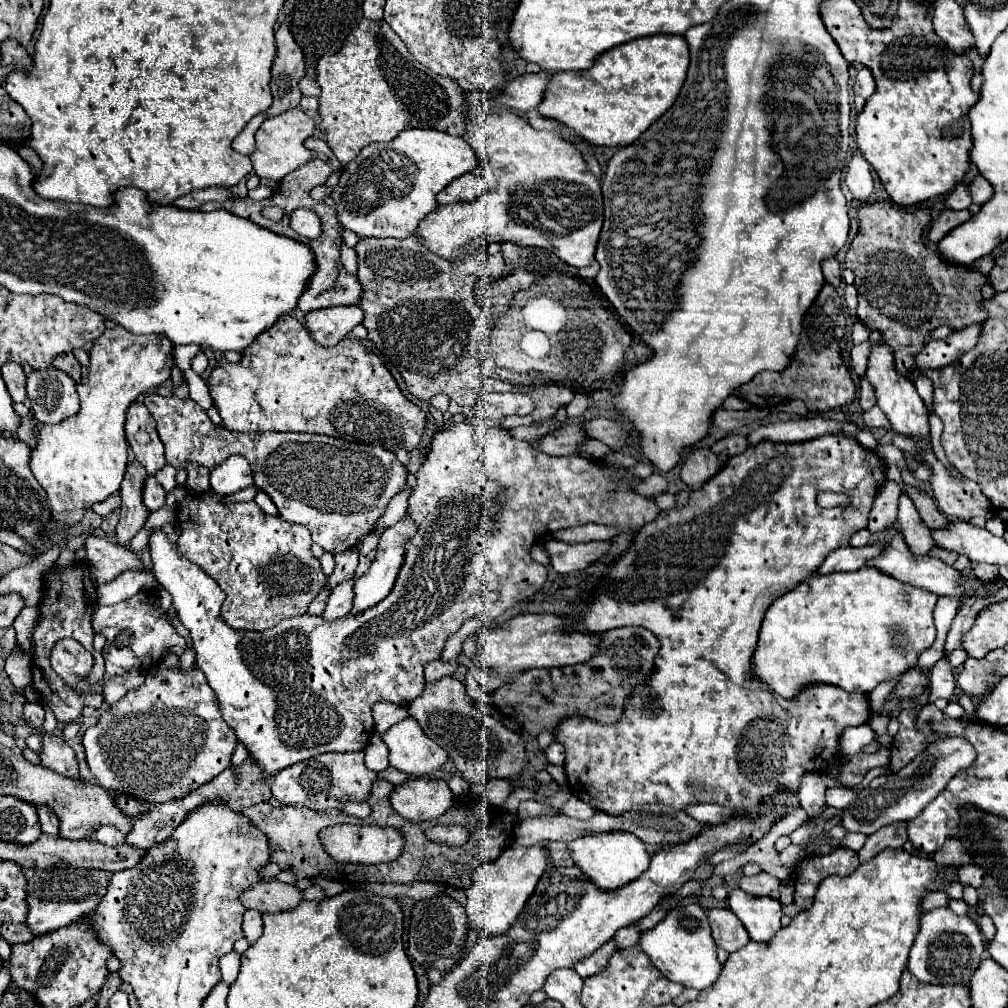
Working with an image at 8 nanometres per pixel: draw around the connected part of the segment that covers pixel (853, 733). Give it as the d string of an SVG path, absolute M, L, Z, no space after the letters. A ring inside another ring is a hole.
M858 725L858 727L846 727L840 735L838 749L842 755L856 755L866 747L874 737L874 731L870 725Z

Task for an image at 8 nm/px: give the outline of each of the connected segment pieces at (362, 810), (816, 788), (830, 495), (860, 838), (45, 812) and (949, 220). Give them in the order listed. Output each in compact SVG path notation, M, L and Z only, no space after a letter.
M348 802L344 804L342 811L347 815L364 819L371 814L371 807L367 802Z
M804 773L800 789L798 789L800 805L808 811L810 817L818 815L822 811L824 803L824 791L822 791L822 779L818 773Z
M824 491L818 494L817 503L822 508L830 508L838 505L847 505L850 503L850 499L846 494Z
M848 833L846 839L842 841L842 845L848 847L848 849L856 849L856 851L860 851L862 845L864 845L864 841L866 841L866 835L862 835L862 833Z
M36 805L36 809L38 809L38 819L40 819L42 831L48 833L48 835L58 835L58 817L56 817L56 813L48 805Z
M952 209L942 211L940 217L938 217L938 221L936 221L936 225L930 229L927 240L938 243L948 231L952 231L952 229L958 227L958 225L962 225L962 223L968 221L970 217L972 217L972 213L970 213L968 209L964 209L964 211L952 211Z

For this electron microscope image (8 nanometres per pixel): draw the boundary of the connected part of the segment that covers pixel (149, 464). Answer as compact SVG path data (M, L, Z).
M132 403L126 413L126 439L148 475L154 475L166 465L164 445L158 437L154 417L142 403Z

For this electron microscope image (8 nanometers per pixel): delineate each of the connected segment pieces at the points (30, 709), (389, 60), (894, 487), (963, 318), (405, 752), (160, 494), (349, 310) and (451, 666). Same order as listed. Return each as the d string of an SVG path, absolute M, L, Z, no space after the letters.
M26 703L24 705L24 719L30 727L42 727L44 723L44 709L38 703Z
M363 19L356 31L348 35L342 49L330 57L322 57L318 61L318 85L322 89L318 101L320 101L320 129L326 137L326 143L338 157L342 165L356 159L362 147L374 143L374 141L392 141L408 127L422 127L422 129L440 129L450 135L464 135L466 131L466 95L458 87L458 83L450 77L436 75L428 67L424 67L420 61L412 59L408 53L408 47L402 43L402 39L394 33L394 29L386 21L372 21Z
M886 481L884 489L880 491L880 495L876 495L874 507L870 511L870 523L868 529L872 533L884 529L884 525L888 525L888 521L896 519L896 509L898 509L898 497L900 497L900 485L894 481Z
M870 201L862 205L858 211L860 217L860 229L856 239L850 243L850 249L846 251L844 257L844 267L854 271L856 275L856 289L858 289L858 319L868 327L868 329L878 329L882 331L882 337L894 351L894 361L896 369L902 375L912 373L912 357L920 353L924 347L926 335L940 327L946 325L952 331L960 331L968 325L982 323L986 315L984 309L980 309L982 293L980 287L986 283L986 277L972 267L964 265L948 265L942 261L942 257L936 251L930 251L924 245L922 231L928 225L928 213L918 211L918 213L906 213L902 209L896 209L896 205L888 201Z
M414 717L392 725L380 735L390 751L390 765L414 777L436 773L448 761L448 753L430 737L424 735Z
M148 477L148 481L144 483L144 505L150 511L158 511L164 503L166 503L164 487L158 483L156 477Z
M342 305L310 311L304 319L310 335L324 347L332 347L344 339L362 321L362 317L364 315L358 305Z
M440 659L426 665L426 683L440 681L444 675L452 675L458 669L456 663L442 663Z

